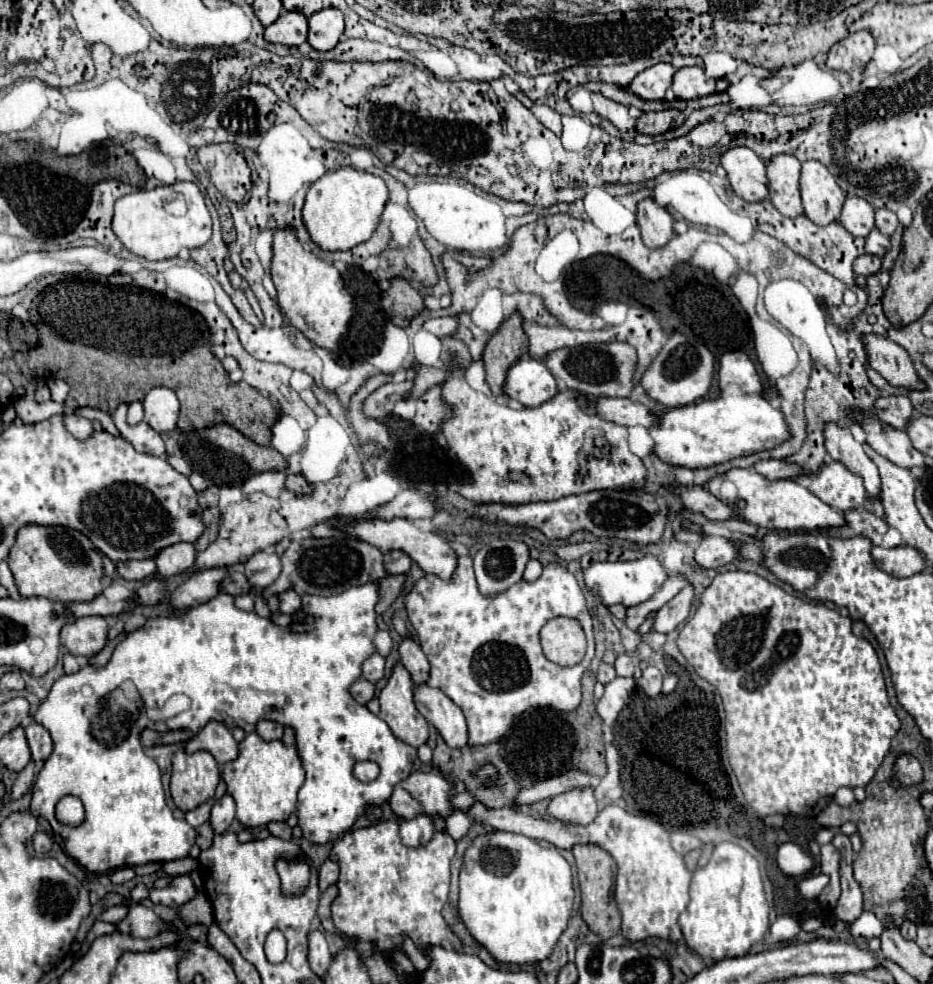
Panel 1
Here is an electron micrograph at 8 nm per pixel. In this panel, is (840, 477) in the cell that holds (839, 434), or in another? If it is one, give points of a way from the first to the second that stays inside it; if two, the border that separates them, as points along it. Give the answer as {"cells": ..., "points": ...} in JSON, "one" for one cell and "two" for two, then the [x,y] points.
{"cells":"two","points":[[833,461],[842,463],[851,473],[861,477],[865,491],[868,493],[868,498]]}

